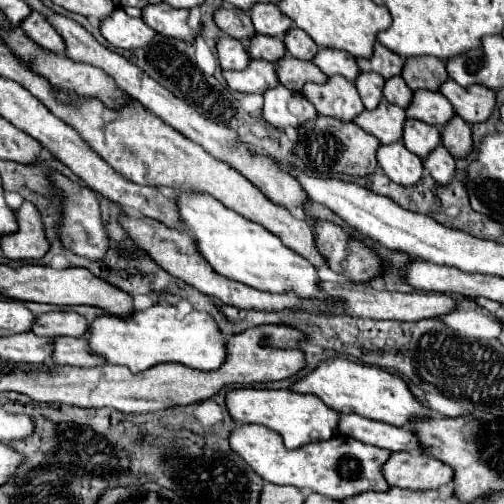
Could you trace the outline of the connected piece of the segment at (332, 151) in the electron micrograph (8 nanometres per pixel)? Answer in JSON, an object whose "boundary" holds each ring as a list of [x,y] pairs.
{"boundary":[[[319,115],[297,129],[299,141],[293,145],[293,155],[297,155],[303,165],[313,173],[313,177],[331,177],[345,173],[351,177],[367,177],[377,169],[377,147],[381,145],[373,135],[365,133],[359,125],[351,121],[337,121],[335,117]]]}

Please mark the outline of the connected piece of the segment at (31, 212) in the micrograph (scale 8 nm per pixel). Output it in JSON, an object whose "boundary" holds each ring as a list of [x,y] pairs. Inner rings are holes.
{"boundary":[[[23,203],[17,213],[19,231],[1,237],[1,249],[5,257],[13,261],[41,259],[49,251],[49,241],[45,239],[45,225],[33,203]]]}

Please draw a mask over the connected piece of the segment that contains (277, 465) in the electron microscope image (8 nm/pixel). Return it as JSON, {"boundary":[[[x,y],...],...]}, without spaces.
{"boundary":[[[243,425],[233,429],[229,437],[231,449],[239,453],[253,471],[275,485],[293,485],[301,491],[321,493],[331,499],[347,499],[365,491],[387,491],[389,483],[383,477],[383,465],[391,451],[365,445],[353,437],[337,435],[329,441],[315,441],[299,449],[287,449],[283,439],[273,429],[263,425]]]}

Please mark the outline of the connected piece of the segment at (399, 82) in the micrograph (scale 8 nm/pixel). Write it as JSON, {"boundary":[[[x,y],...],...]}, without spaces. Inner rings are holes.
{"boundary":[[[391,77],[385,81],[385,87],[383,87],[383,95],[387,101],[393,101],[395,105],[399,107],[407,107],[411,97],[413,97],[413,91],[405,85],[405,81],[401,77]]]}

